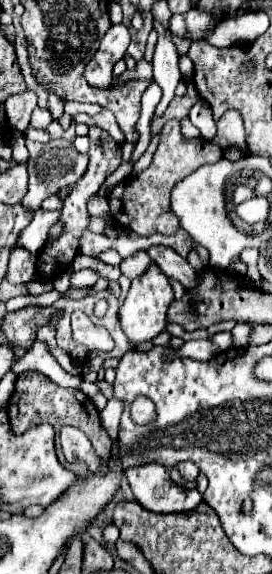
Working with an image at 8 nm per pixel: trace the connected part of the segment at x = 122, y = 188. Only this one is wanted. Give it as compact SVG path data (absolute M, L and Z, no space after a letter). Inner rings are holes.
M167 120L163 124L161 136L159 136L159 146L153 156L153 162L147 170L141 170L135 176L125 178L123 182L115 184L111 190L107 202L109 202L109 214L111 218L121 226L121 228L133 230L140 236L149 236L155 232L161 234L173 234L179 228L179 222L175 220L171 206L169 206L169 196L173 186L183 180L187 174L195 172L203 164L215 164L223 158L223 150L215 146L213 142L207 142L203 138L197 140L183 140L179 120Z

